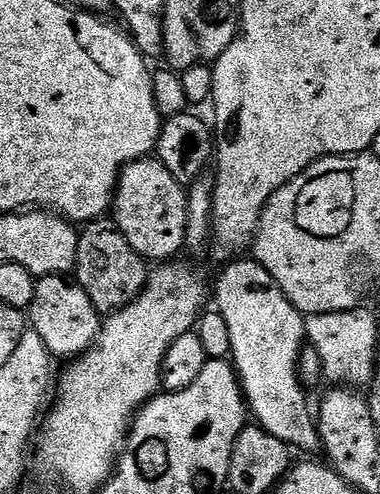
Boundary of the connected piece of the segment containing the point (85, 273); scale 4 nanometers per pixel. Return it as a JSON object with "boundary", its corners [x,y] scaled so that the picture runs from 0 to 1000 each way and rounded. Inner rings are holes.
{"boundary":[[[261,445],[224,451],[205,466],[205,500],[200,502],[200,534],[192,553],[200,557],[205,577],[221,583],[232,607],[242,607],[261,638],[287,640],[303,628],[321,628],[339,611],[350,611],[363,593],[384,579],[389,530],[387,524],[363,516],[358,502],[347,502],[347,494],[337,494],[337,486],[326,486],[326,478],[311,468],[311,460],[300,455],[297,447]]]}

